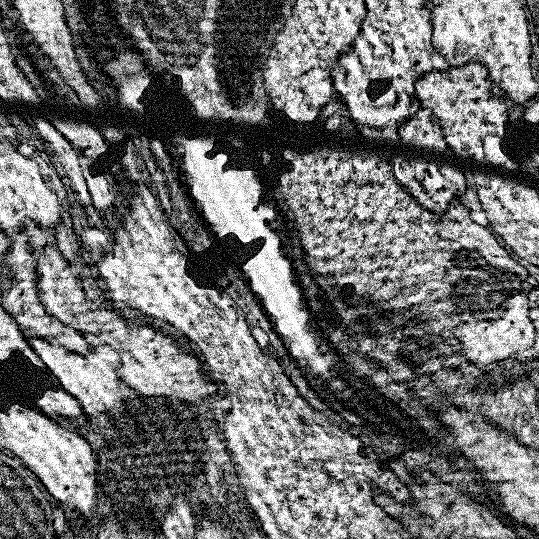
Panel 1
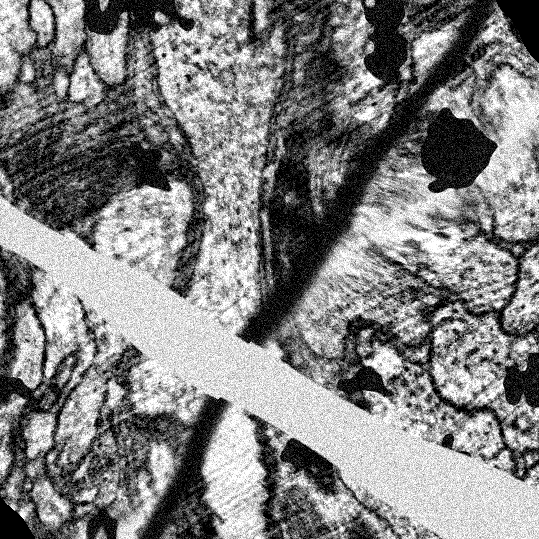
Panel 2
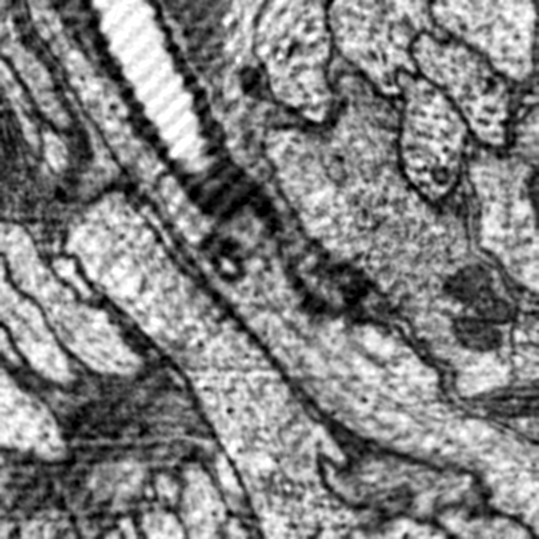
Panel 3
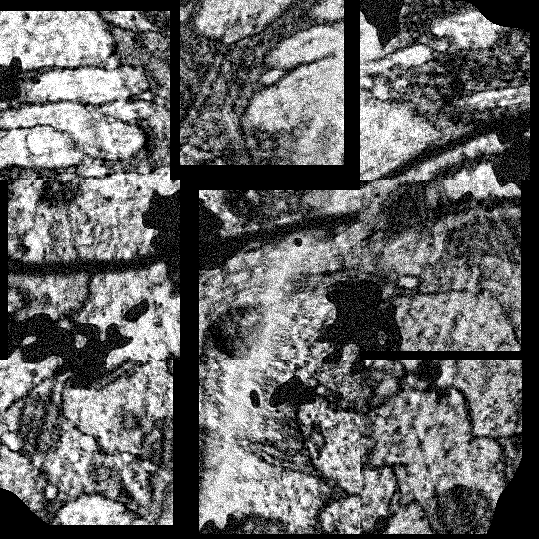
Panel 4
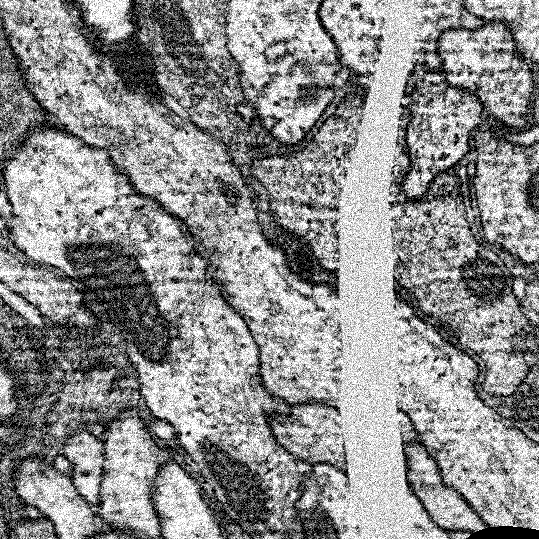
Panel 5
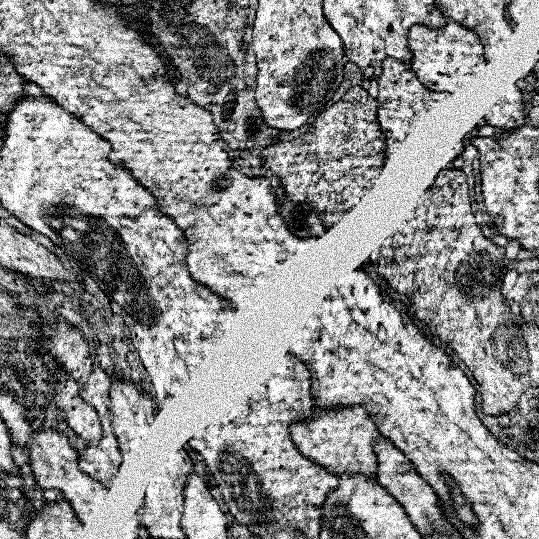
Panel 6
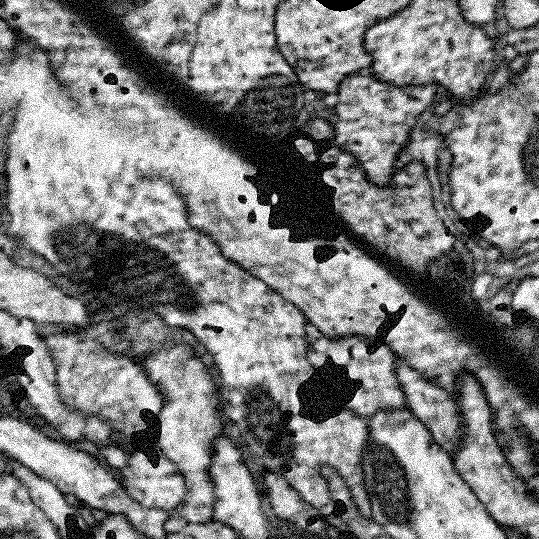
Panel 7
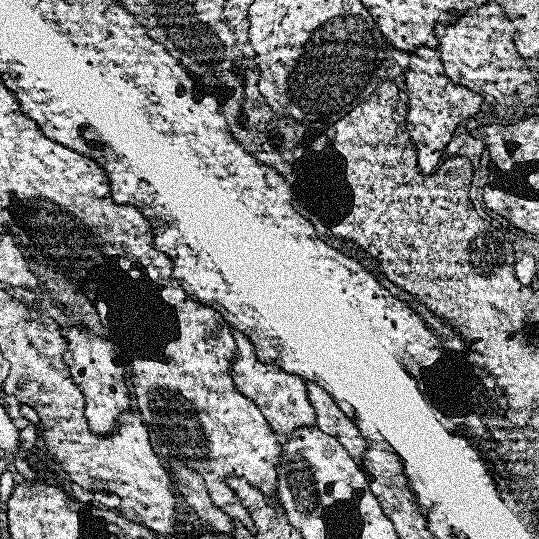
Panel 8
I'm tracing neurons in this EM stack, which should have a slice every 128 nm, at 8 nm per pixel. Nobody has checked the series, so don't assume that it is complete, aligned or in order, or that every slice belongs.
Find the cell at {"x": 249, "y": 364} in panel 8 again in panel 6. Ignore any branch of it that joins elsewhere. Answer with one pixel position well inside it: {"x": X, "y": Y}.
{"x": 344, "y": 440}

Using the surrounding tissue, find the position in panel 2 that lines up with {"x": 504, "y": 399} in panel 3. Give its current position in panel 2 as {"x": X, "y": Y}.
{"x": 443, "y": 15}

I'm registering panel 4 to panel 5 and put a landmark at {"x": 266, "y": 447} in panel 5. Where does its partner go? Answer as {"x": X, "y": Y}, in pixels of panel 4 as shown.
{"x": 103, "y": 241}

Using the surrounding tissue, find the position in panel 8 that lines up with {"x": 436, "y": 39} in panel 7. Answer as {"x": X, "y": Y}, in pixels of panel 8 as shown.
{"x": 488, "y": 57}

